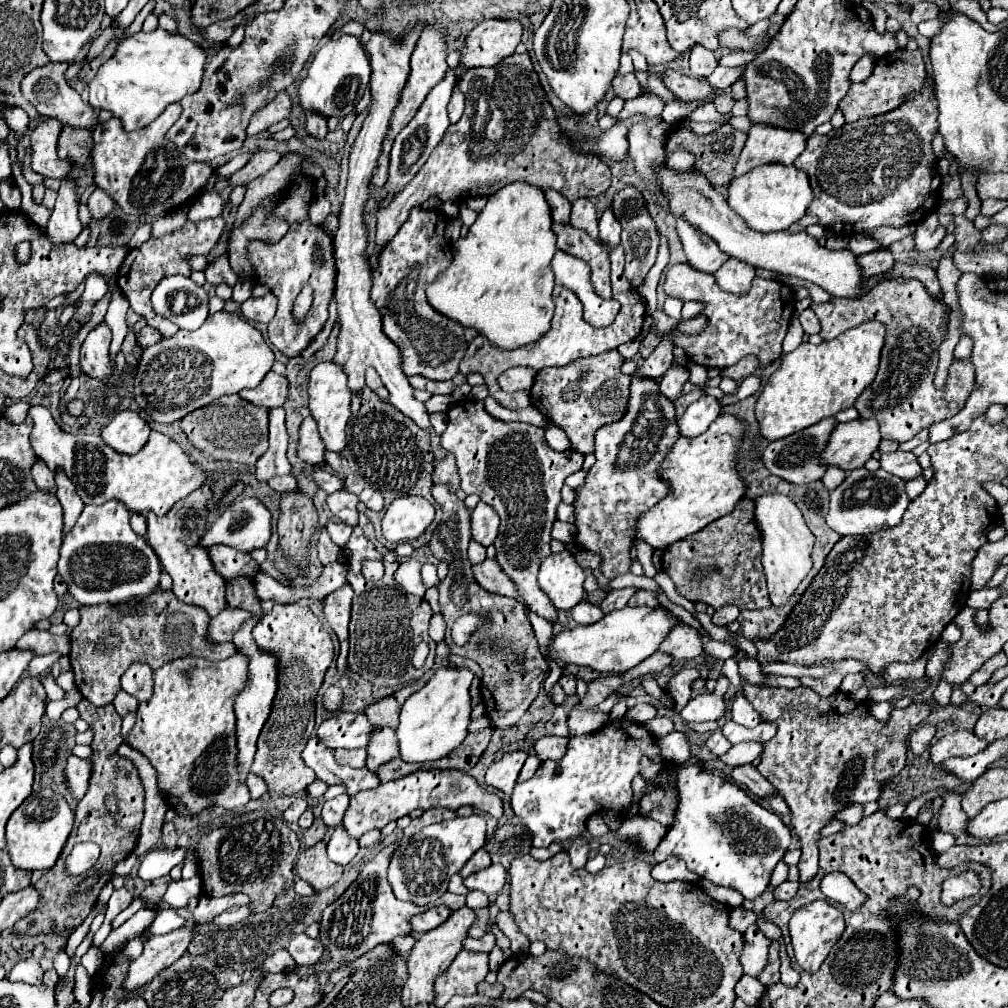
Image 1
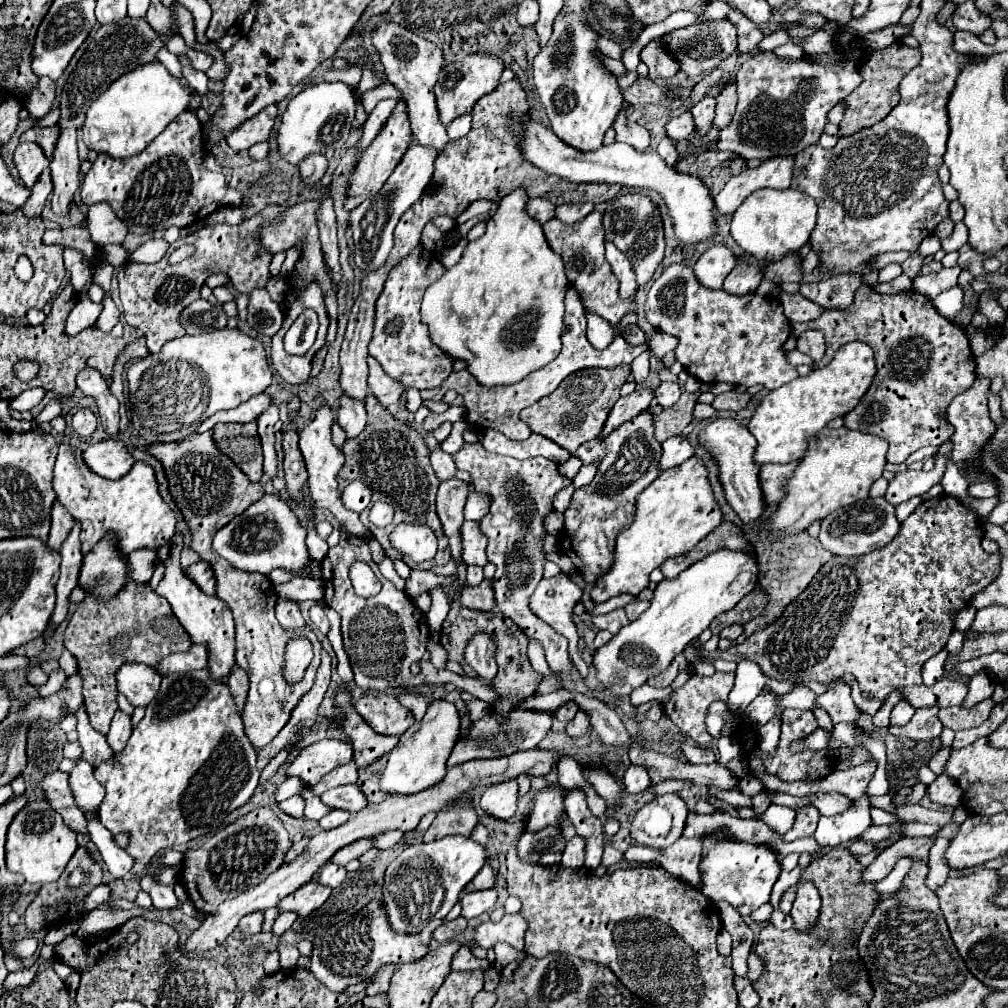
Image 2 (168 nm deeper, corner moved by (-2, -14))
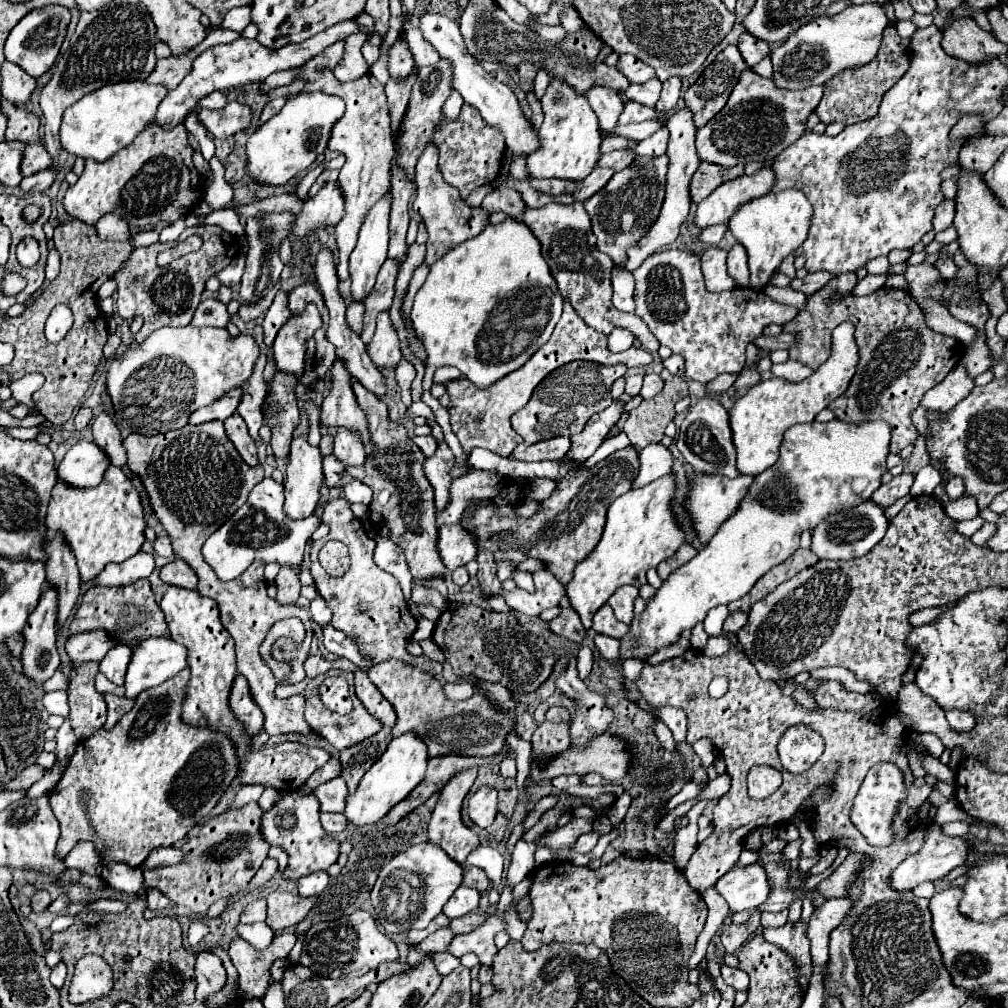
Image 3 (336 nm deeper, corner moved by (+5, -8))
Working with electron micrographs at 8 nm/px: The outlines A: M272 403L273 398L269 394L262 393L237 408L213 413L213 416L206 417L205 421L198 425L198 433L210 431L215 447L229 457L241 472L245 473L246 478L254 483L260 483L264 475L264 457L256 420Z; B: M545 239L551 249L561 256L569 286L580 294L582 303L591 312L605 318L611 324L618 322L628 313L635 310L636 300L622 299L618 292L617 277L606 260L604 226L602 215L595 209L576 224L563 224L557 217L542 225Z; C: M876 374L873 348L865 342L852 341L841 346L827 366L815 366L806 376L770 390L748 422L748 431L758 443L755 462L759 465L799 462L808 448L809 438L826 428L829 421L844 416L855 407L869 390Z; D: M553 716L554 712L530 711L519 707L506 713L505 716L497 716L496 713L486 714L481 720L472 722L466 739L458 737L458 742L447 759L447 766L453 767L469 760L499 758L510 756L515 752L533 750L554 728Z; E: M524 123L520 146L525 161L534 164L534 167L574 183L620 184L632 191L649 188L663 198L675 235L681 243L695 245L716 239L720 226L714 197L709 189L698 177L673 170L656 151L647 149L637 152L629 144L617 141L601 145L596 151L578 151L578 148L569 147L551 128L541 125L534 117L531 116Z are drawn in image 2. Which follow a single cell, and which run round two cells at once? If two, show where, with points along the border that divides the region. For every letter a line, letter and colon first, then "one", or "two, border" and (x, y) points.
A: two, border (255, 421), (217, 422), (210, 430)
B: one
C: one
D: one
E: one

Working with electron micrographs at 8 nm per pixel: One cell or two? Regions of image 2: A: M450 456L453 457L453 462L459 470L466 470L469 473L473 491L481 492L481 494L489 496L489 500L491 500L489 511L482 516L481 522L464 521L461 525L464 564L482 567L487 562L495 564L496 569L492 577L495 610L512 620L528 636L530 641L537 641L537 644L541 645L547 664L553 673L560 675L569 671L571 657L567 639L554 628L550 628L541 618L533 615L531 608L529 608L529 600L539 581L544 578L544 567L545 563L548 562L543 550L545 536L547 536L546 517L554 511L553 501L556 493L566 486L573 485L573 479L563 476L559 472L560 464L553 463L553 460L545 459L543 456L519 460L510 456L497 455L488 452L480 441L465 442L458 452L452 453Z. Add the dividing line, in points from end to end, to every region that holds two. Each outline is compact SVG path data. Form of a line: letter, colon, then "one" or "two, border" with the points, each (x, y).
A: two, border (480, 522), (480, 529), (485, 534), (487, 540), (485, 555), (488, 561)

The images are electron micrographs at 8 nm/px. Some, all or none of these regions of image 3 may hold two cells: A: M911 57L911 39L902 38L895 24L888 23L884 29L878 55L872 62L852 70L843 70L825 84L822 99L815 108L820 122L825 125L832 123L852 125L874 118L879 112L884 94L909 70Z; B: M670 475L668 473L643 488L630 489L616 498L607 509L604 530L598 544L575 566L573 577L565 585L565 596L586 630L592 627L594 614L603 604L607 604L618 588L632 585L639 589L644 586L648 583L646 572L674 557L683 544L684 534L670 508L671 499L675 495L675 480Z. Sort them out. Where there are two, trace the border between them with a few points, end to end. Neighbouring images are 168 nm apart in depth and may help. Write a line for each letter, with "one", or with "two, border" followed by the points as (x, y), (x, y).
A: one
B: one

